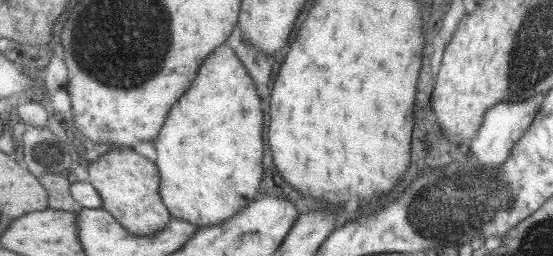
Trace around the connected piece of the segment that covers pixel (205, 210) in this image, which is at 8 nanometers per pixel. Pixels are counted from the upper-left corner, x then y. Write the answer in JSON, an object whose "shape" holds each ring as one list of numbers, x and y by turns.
{"shape":[[226,42,206,58,195,82,173,106,166,125,155,141,158,151,156,163,161,171,161,195,171,215,200,229,224,224,244,212,244,207,258,199,256,194,264,177,266,143,263,101,258,95,256,82]]}

